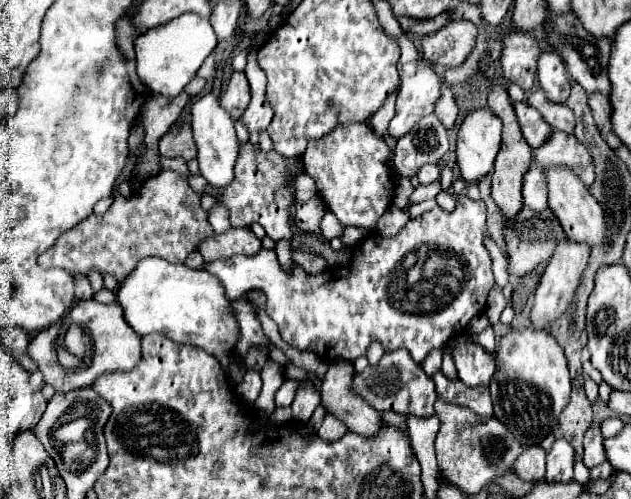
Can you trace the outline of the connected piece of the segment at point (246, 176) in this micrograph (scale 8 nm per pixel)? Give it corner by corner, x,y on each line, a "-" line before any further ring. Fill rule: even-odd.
240,144
240,156
236,160
236,168
234,168
234,180
226,186
226,188
220,188
216,200
218,204
226,206
228,208
228,214
230,214
230,226
232,228
248,228
252,226
254,222
260,222
264,228
266,228
266,234
278,242
278,240
292,240
294,236
294,220
292,220
292,214
290,214
290,206
296,204
296,188
294,186
288,186
292,174
288,172
286,168
286,158
280,154
280,152
262,152
258,148
254,148
254,144

